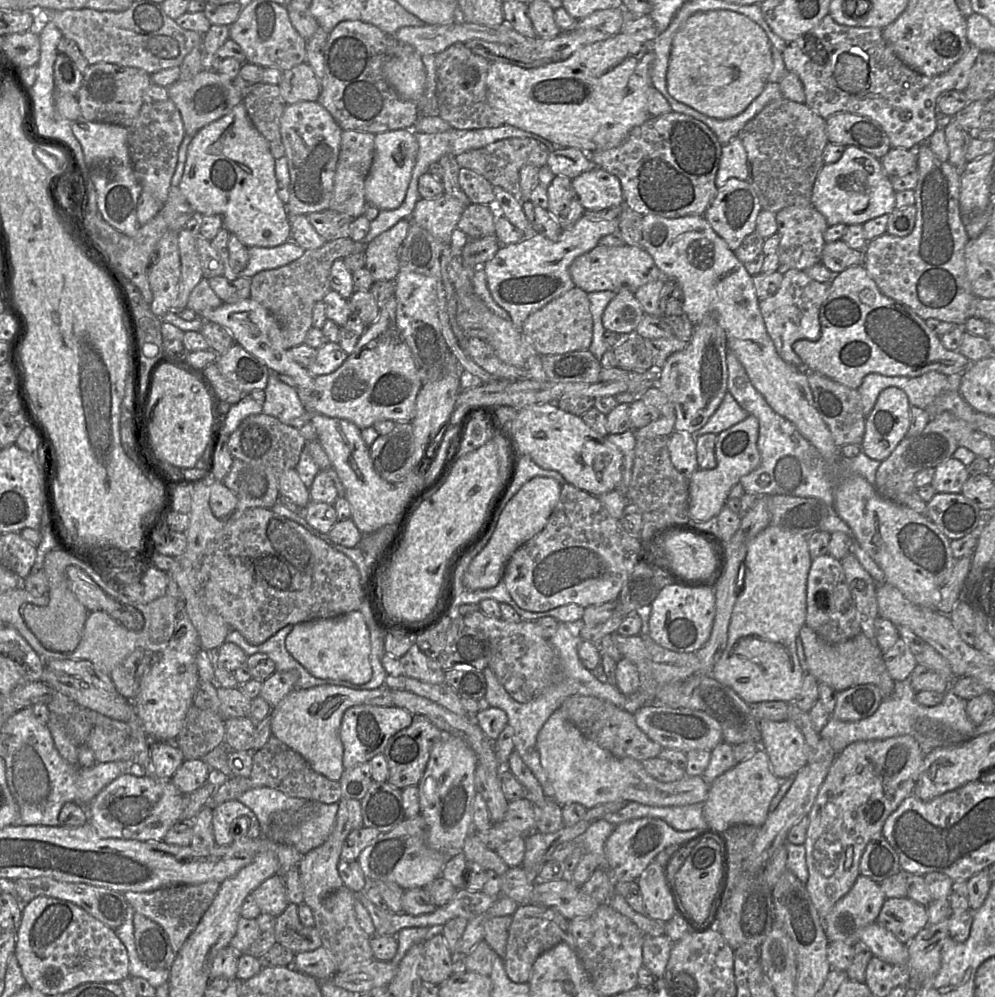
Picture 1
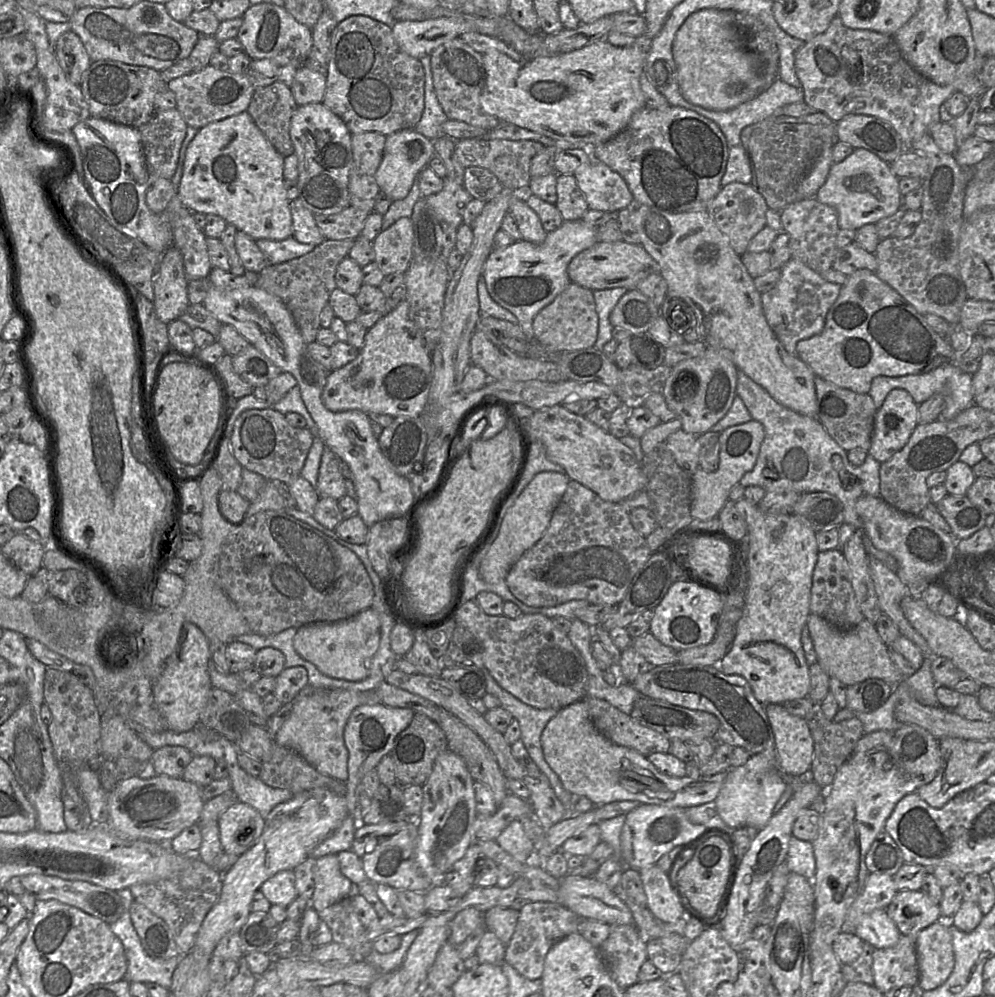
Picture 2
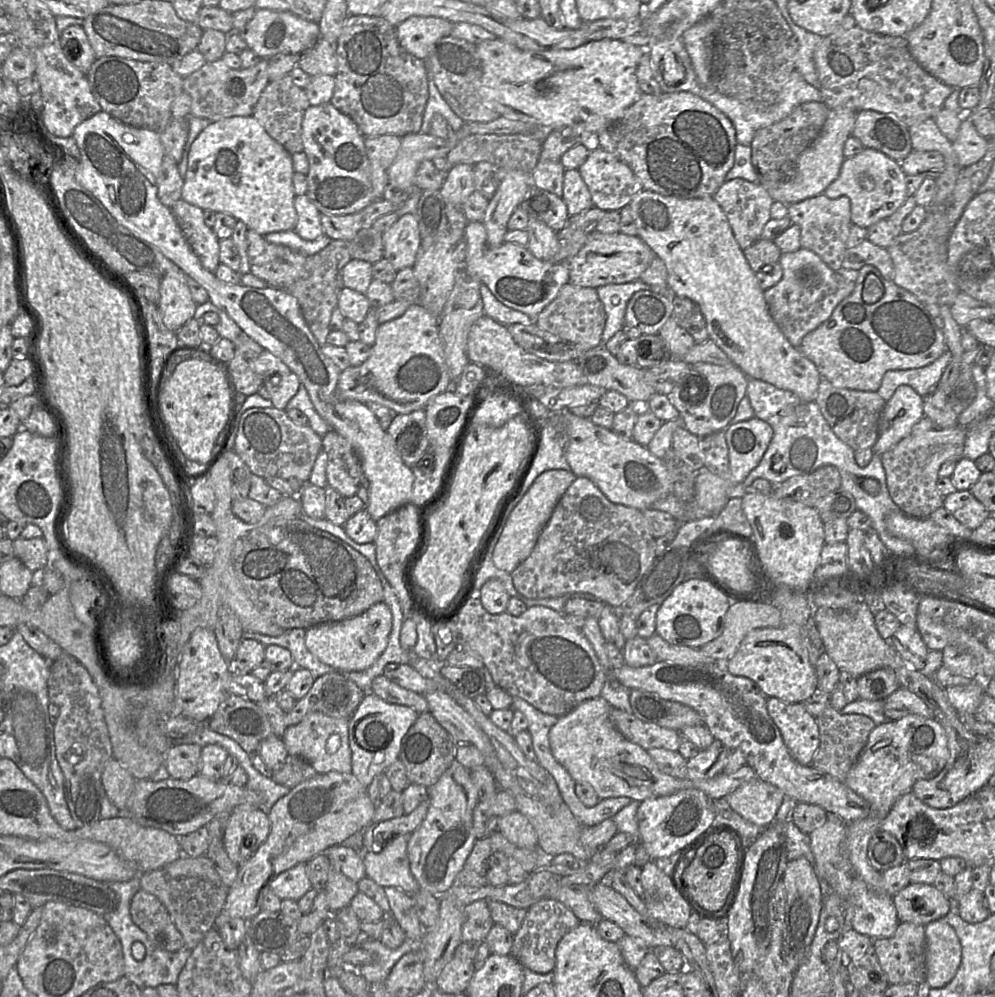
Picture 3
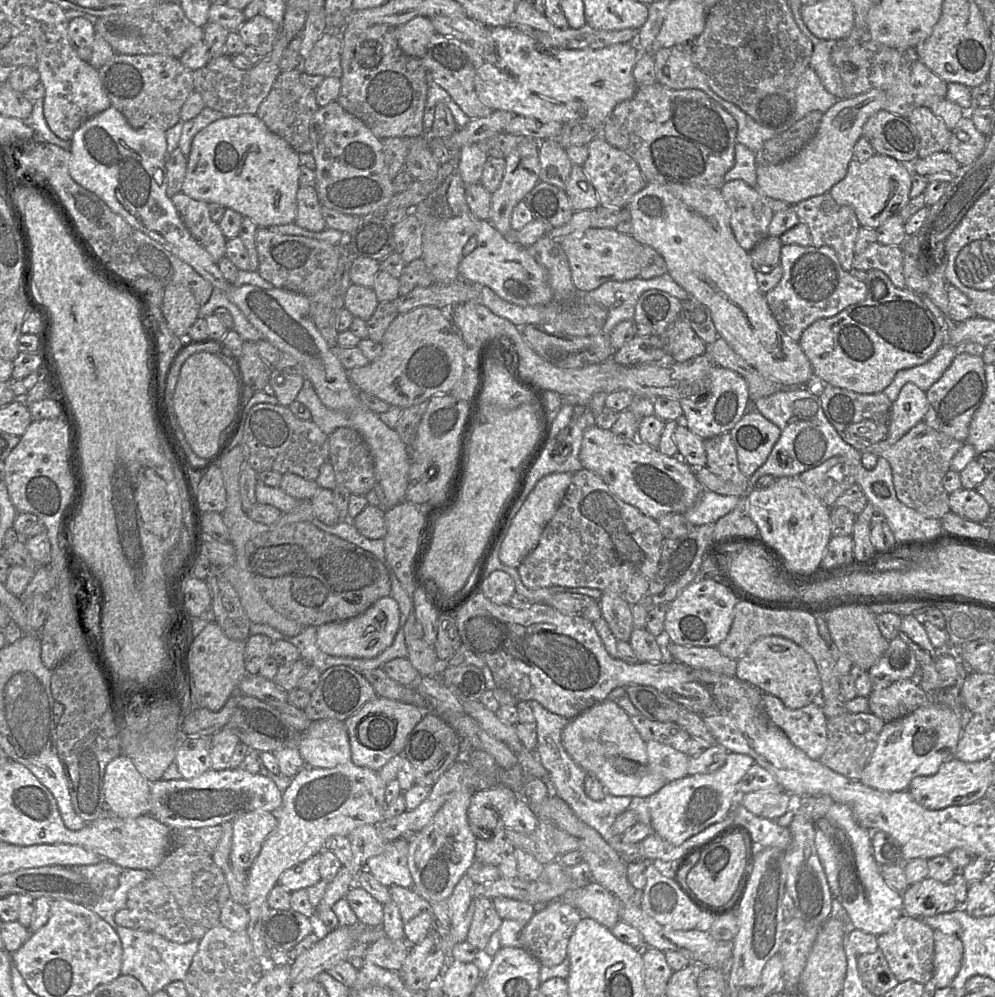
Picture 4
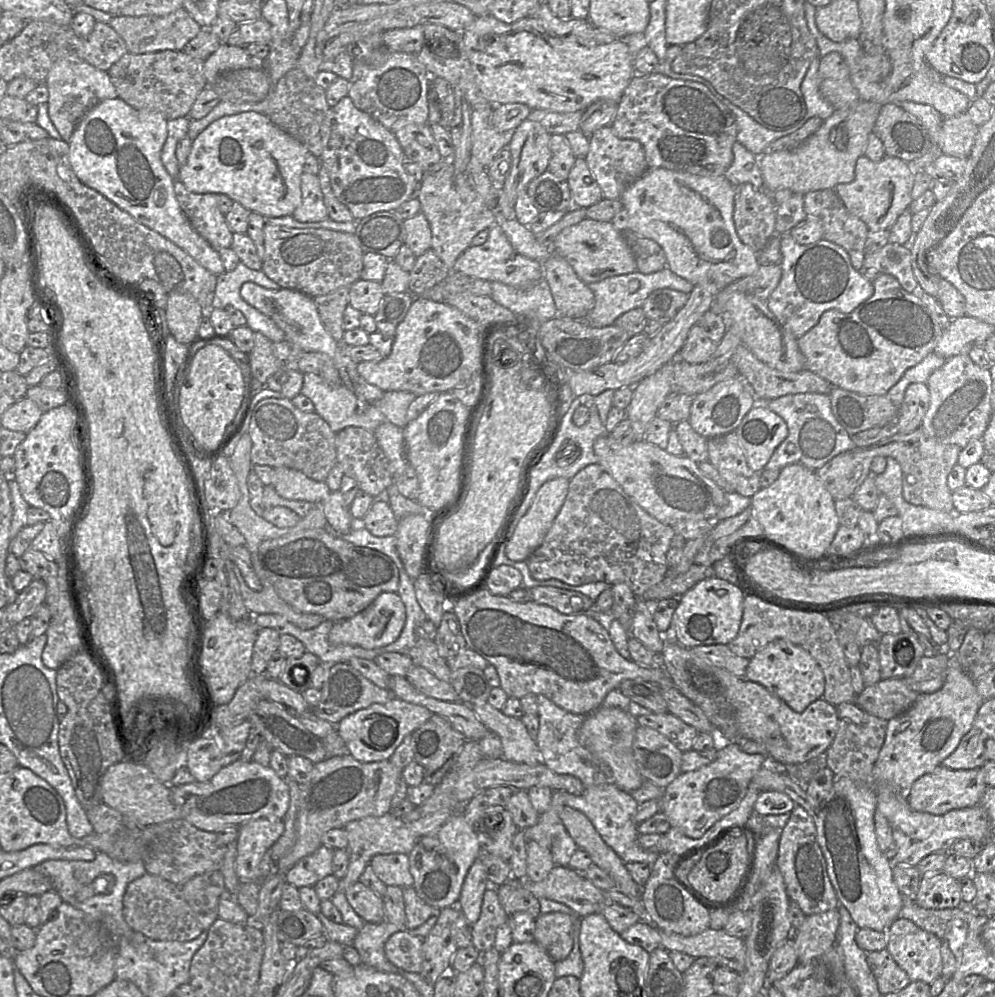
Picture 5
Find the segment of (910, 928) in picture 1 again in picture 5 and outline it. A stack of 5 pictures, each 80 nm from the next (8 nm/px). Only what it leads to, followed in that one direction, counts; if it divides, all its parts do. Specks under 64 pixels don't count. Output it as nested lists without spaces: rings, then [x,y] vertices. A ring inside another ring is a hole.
[[[943,871],[922,877],[914,896],[917,905],[926,909],[957,908],[961,900],[961,883]]]

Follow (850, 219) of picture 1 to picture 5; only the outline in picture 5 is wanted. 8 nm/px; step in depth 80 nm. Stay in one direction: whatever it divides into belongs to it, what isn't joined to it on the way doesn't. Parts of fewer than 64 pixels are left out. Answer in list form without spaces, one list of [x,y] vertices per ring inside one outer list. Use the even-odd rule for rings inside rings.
[[[861,156],[855,165],[855,177],[850,183],[841,183],[834,189],[848,211],[862,220],[870,231],[887,230],[912,203],[912,189],[915,180],[915,170],[900,158],[885,156],[880,161],[872,161]]]

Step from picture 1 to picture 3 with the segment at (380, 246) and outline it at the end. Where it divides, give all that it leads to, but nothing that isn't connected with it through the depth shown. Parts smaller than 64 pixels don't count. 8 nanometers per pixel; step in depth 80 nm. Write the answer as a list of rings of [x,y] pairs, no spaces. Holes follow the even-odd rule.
[[[414,213],[400,215],[382,235],[384,255],[399,271],[405,267],[412,267],[418,250],[420,249],[420,233]]]

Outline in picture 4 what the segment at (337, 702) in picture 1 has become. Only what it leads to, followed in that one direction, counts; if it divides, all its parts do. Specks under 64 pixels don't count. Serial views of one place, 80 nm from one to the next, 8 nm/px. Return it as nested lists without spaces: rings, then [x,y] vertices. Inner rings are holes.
[[[312,721],[298,746],[309,767],[330,769],[351,761],[351,750],[344,721]]]

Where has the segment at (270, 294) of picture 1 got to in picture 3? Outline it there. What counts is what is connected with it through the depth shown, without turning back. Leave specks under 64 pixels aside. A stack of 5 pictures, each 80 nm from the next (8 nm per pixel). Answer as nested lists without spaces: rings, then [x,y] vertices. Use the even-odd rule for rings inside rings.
[[[332,240],[324,249],[307,257],[304,277],[288,288],[278,288],[284,289],[297,299],[302,315],[320,345],[327,344],[326,339],[331,331],[331,315],[337,308],[339,294],[344,288],[343,268],[352,259],[350,246],[348,240]]]

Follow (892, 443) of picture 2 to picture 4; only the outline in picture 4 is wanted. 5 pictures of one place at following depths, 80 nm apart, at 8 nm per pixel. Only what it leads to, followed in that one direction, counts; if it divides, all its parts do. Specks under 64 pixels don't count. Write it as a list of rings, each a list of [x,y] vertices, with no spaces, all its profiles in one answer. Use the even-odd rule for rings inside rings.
[[[906,383],[892,403],[888,433],[884,440],[889,443],[897,442],[915,425],[924,421],[928,407],[926,392],[913,383]]]

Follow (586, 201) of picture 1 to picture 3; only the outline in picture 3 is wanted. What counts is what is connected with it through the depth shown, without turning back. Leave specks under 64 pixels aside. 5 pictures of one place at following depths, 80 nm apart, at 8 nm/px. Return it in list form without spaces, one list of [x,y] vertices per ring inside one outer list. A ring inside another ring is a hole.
[[[596,147],[589,152],[585,162],[578,168],[591,194],[593,206],[603,211],[620,211],[632,198],[644,190],[631,168],[616,155]]]

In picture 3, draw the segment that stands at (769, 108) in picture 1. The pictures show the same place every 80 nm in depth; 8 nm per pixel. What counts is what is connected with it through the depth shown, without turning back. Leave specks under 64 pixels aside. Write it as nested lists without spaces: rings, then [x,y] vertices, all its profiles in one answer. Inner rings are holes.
[[[807,102],[795,107],[784,119],[756,131],[751,148],[751,161],[757,182],[766,190],[793,175],[800,155],[817,139],[829,115],[822,102]]]

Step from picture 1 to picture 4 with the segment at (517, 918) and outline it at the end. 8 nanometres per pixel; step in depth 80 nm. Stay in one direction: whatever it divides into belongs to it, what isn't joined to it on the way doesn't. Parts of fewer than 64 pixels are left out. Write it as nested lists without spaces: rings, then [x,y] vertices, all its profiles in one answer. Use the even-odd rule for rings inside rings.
[[[551,901],[545,909],[535,911],[524,926],[520,947],[536,958],[541,966],[556,966],[566,959],[569,939],[581,918],[580,912],[572,904]]]

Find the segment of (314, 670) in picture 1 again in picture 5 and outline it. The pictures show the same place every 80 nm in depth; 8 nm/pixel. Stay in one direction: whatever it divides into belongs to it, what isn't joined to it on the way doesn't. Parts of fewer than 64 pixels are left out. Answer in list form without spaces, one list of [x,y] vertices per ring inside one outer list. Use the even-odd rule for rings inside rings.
[[[382,593],[373,603],[354,617],[334,622],[328,640],[332,645],[357,646],[372,650],[387,646],[397,640],[406,622],[405,606],[398,593]]]

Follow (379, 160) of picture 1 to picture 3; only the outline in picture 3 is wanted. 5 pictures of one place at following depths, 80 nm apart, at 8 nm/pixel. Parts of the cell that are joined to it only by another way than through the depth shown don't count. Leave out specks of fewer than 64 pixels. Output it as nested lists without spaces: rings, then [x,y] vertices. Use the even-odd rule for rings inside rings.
[[[463,126],[447,139],[424,133],[409,133],[402,136],[397,156],[387,169],[390,190],[412,192],[419,164],[423,160],[447,155],[467,136],[469,132]]]

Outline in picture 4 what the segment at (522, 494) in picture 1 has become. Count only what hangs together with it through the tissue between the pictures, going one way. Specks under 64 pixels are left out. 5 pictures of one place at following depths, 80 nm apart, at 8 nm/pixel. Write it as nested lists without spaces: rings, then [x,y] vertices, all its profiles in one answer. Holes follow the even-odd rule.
[[[564,472],[551,473],[536,483],[500,537],[499,560],[502,564],[517,569],[536,548],[544,528],[553,518],[571,484],[572,475]]]

